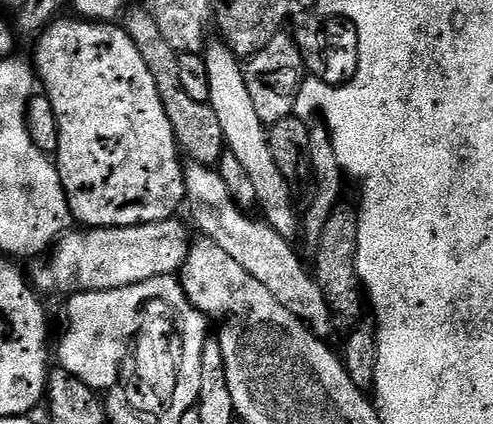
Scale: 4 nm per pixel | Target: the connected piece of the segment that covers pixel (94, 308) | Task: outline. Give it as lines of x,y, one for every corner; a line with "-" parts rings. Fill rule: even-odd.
158,276
149,282
141,282
124,288
104,292
85,292
70,297
67,304
67,329
59,340
57,348
58,367
69,370
73,378
85,382
85,386
103,394
114,389
123,372
123,363
128,363
133,341
139,334
139,311
152,297
168,296
174,305
188,313
192,306
182,283
175,276

